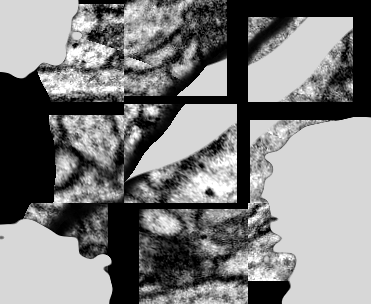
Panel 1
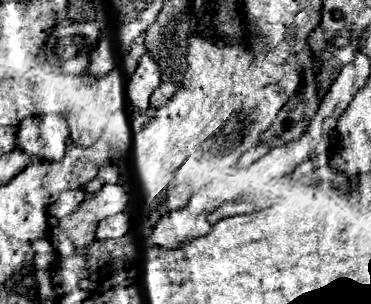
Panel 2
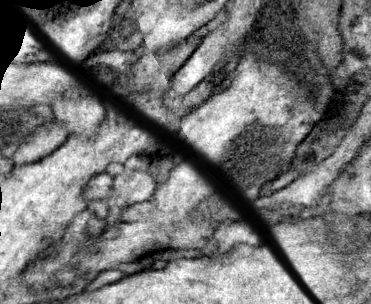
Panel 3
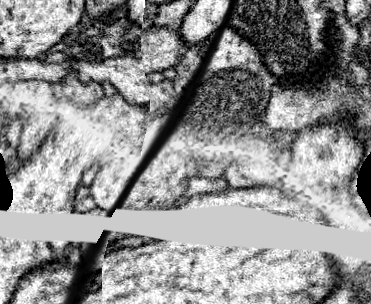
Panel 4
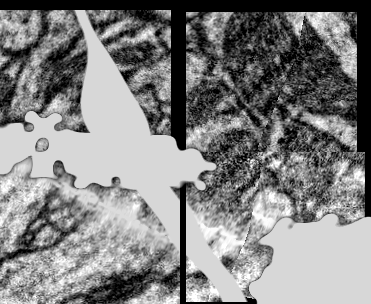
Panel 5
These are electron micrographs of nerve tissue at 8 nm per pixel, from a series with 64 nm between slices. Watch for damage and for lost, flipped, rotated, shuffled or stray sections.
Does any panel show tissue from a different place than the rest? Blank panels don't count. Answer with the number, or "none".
none

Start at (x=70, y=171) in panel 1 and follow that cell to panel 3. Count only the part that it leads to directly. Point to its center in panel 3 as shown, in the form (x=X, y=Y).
(x=49, y=138)

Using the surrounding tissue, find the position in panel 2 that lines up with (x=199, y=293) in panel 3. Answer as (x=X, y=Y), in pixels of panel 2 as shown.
(x=155, y=281)

